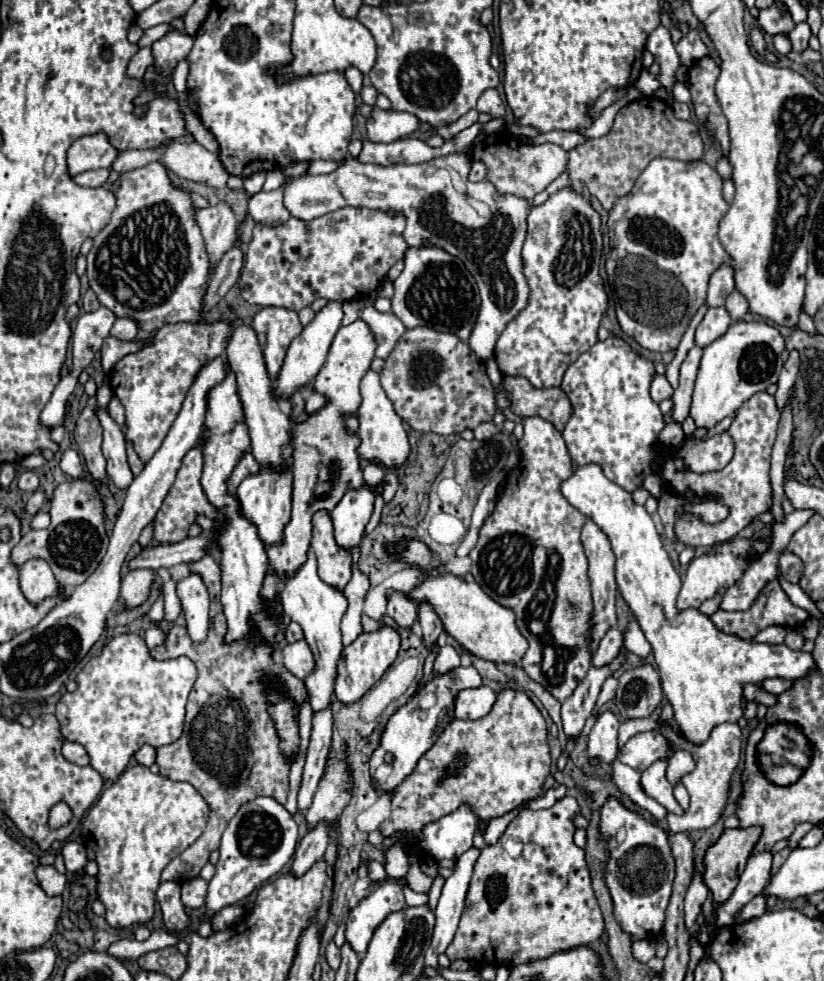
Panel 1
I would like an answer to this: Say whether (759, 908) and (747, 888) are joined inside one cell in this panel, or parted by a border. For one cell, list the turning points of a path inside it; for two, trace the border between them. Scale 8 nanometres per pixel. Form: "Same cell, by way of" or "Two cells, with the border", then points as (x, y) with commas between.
Two cells, with the border (735, 923), (739, 911), (750, 900), (753, 900), (762, 893)

